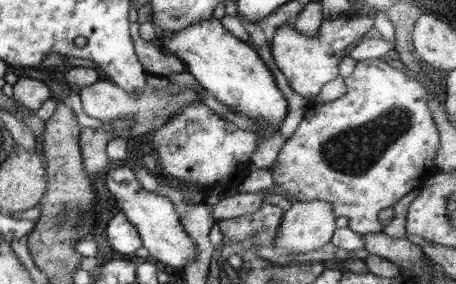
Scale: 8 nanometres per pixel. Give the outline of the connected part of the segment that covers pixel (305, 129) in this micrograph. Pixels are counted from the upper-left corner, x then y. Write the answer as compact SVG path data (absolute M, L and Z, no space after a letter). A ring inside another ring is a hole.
M382 59L375 60L359 60L357 61L354 71L344 78L347 93L342 98L329 103L310 105L306 110L303 120L299 123L293 135L288 138L281 147L278 157L276 158L277 165L271 168L273 181L275 186L271 190L261 190L261 192L241 192L233 196L227 196L219 200L213 206L213 216L218 221L226 221L229 218L237 218L249 213L253 213L265 204L265 197L270 193L281 194L281 190L289 191L297 200L301 202L309 202L313 200L325 200L331 204L336 216L347 216L349 229L359 234L371 234L381 232L383 225L379 222L381 217L380 212L384 208L393 207L396 202L399 202L403 196L407 196L409 192L421 188L423 181L430 176L433 176L437 170L433 167L433 160L437 156L438 147L440 144L440 132L438 131L435 121L433 121L432 113L428 108L428 93L425 88L416 79L412 79L403 71L390 66Z

